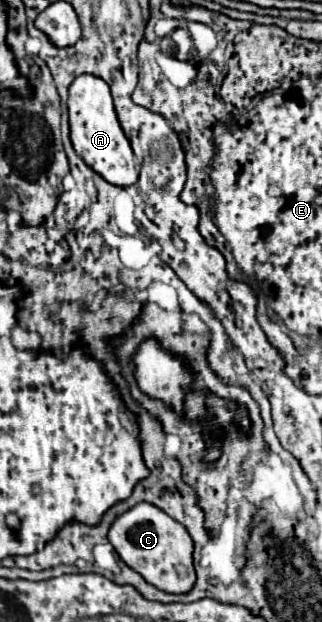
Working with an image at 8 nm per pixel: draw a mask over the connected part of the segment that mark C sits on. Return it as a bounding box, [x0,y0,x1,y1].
[109,504,197,594]

